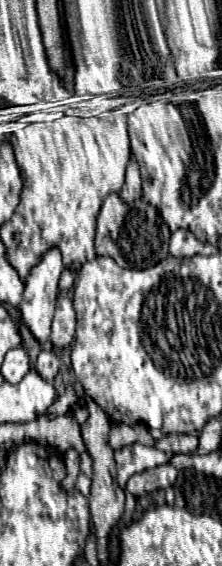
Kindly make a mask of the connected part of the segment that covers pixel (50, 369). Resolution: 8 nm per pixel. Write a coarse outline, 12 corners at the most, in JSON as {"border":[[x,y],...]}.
{"border":[[40,351],[36,371],[54,381],[60,359],[54,351]]}

